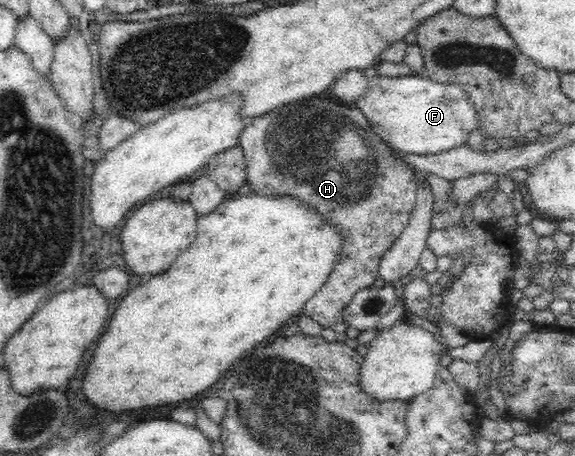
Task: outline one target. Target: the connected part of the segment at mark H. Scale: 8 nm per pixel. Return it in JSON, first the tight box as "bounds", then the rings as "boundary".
{"bounds":[238,97,418,333],"boundary":[[[319,97],[287,103],[267,115],[249,119],[239,142],[238,146],[245,154],[246,181],[250,191],[267,197],[294,197],[323,216],[323,220],[341,234],[342,248],[330,276],[303,306],[301,314],[311,316],[323,328],[331,327],[336,333],[344,332],[347,329],[347,322],[343,320],[345,307],[351,303],[355,293],[373,286],[382,255],[409,225],[411,212],[416,204],[418,179],[413,174],[415,169],[375,134],[365,115],[355,105],[339,105]]]}

